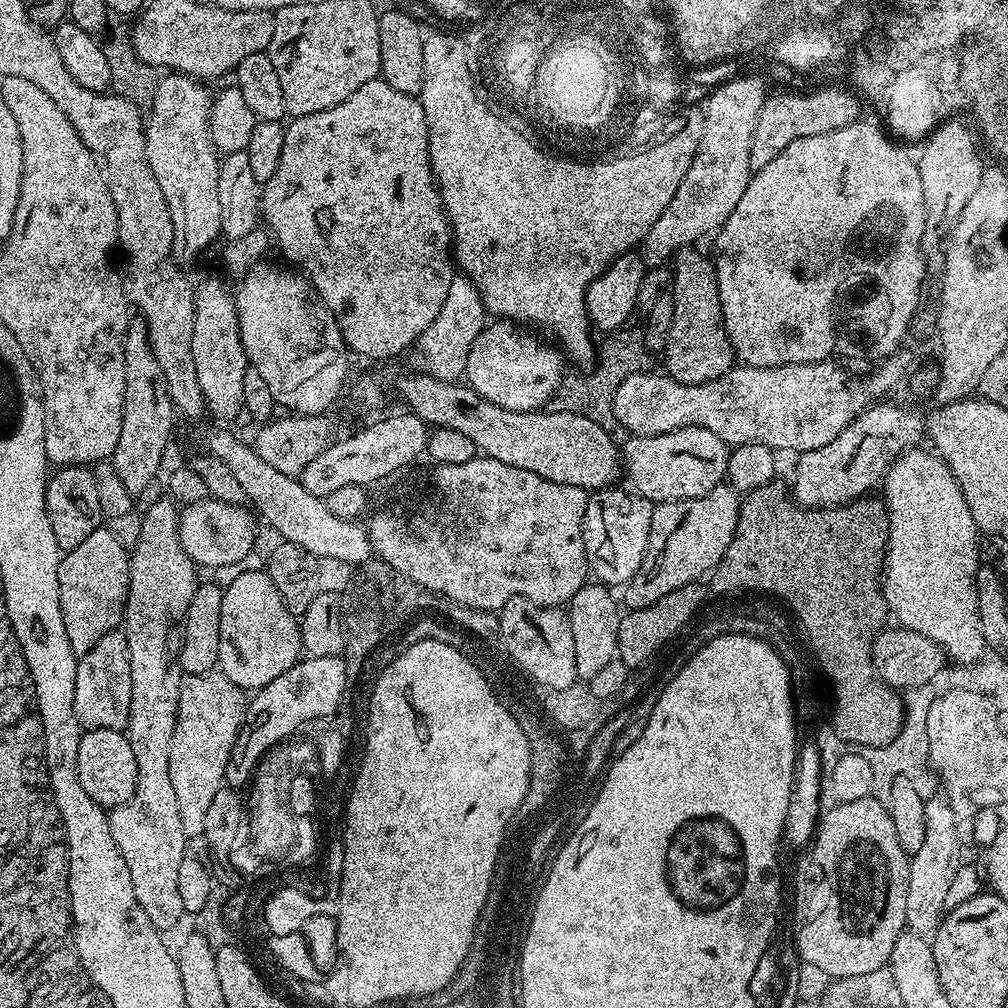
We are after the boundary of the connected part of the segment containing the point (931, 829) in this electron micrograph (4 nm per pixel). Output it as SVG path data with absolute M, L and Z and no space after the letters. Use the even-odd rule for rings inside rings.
M943 795L925 799L926 806L926 838L922 846L918 849L918 854L914 854L908 861L910 870L910 882L906 886L906 925L911 931L919 934L932 934L940 927L941 920L946 915L946 893L950 886L950 881L954 879L954 874L958 874L962 863L960 857L960 847L962 841L956 829L955 814Z

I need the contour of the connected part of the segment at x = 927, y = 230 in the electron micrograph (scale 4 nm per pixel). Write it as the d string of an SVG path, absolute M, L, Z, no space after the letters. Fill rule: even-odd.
M949 118L943 124L933 128L930 135L923 141L924 149L918 155L920 165L920 177L922 178L922 202L924 203L924 242L925 249L932 250L932 247L943 245L948 231L958 222L958 214L966 207L966 202L974 190L978 190L978 182L982 178L986 164L980 161L978 146L978 136L971 127L967 128L963 124L963 119Z

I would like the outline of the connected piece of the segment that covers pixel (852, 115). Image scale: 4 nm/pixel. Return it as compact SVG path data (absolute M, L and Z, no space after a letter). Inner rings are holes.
M816 88L813 92L780 92L777 96L769 95L762 106L762 114L758 114L758 126L754 126L754 138L750 138L750 166L753 172L762 170L762 166L774 162L790 142L798 142L798 138L806 138L814 134L826 134L830 130L838 130L842 126L850 126L861 119L860 104L852 92L844 88Z

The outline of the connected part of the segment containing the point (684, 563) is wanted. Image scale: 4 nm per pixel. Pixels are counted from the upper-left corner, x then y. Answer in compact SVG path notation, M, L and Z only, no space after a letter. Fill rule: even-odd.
M721 482L702 498L655 505L645 556L637 572L622 588L623 607L631 610L650 606L658 602L658 598L666 598L670 590L684 588L699 581L704 571L715 569L734 538L741 499L741 493L731 484Z

